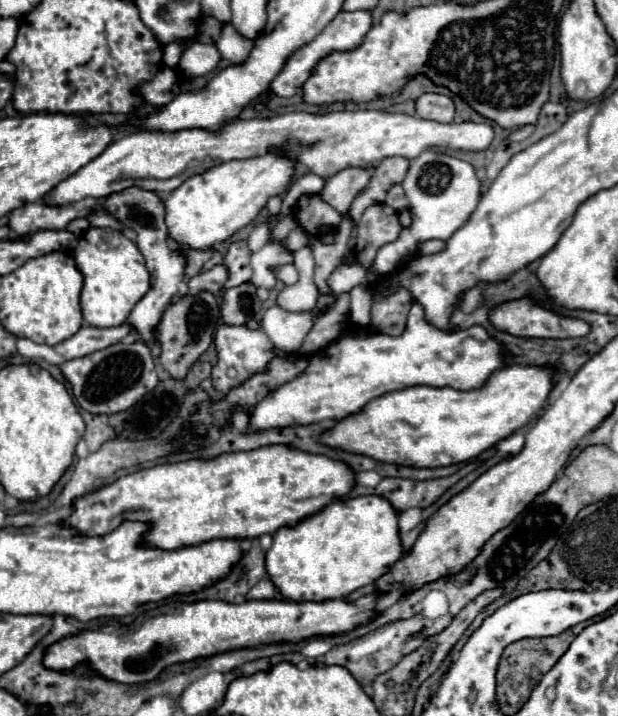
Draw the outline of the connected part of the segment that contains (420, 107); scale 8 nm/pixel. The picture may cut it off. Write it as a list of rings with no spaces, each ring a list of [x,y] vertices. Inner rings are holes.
[[[424,93],[416,99],[416,115],[422,119],[432,119],[440,123],[450,123],[454,119],[456,107],[448,95],[442,93]]]

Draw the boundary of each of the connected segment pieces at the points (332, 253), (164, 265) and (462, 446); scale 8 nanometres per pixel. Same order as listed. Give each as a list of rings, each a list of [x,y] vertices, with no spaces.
[[[344,219],[336,231],[334,243],[322,243],[316,238],[308,241],[315,259],[314,283],[320,293],[332,293],[328,289],[328,277],[332,275],[332,269],[336,269],[340,259],[346,255],[352,231],[354,231],[352,219]]]
[[[132,187],[132,189],[124,189],[120,193],[112,193],[104,199],[104,203],[100,205],[108,215],[112,215],[114,219],[118,219],[124,227],[132,229],[136,233],[136,247],[140,249],[140,253],[146,259],[148,271],[152,275],[152,287],[150,291],[136,303],[136,307],[132,309],[128,323],[132,323],[136,327],[136,333],[142,339],[152,339],[154,337],[154,327],[160,321],[164,309],[172,303],[172,299],[178,293],[178,285],[184,281],[184,273],[186,273],[186,265],[188,259],[184,255],[184,251],[172,249],[170,247],[170,237],[168,237],[168,227],[164,223],[166,217],[166,207],[164,201],[158,197],[156,191],[148,191],[148,189],[140,189],[140,187]]]
[[[506,365],[492,373],[486,385],[472,391],[456,391],[452,387],[408,387],[372,399],[360,413],[340,419],[332,429],[320,435],[320,443],[356,455],[366,455],[382,463],[406,467],[444,467],[468,461],[482,451],[494,447],[512,431],[522,427],[548,399],[552,391],[552,371],[542,367]]]

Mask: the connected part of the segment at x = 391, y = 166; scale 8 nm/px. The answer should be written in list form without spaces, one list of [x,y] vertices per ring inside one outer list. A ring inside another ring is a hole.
[[[388,157],[384,159],[376,169],[374,169],[374,177],[370,179],[368,187],[354,199],[350,215],[354,221],[358,221],[364,213],[364,209],[368,209],[368,205],[374,203],[382,203],[386,197],[386,191],[394,185],[394,183],[402,183],[404,175],[408,171],[408,159],[404,157]]]

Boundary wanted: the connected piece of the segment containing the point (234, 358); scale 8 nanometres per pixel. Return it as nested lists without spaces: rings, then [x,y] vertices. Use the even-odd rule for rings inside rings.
[[[220,325],[216,329],[216,349],[218,349],[218,363],[212,369],[212,383],[218,391],[228,391],[244,383],[252,373],[264,371],[268,361],[274,357],[274,345],[262,329],[248,329],[244,325]],[[228,369],[236,369],[236,375],[228,375]]]

